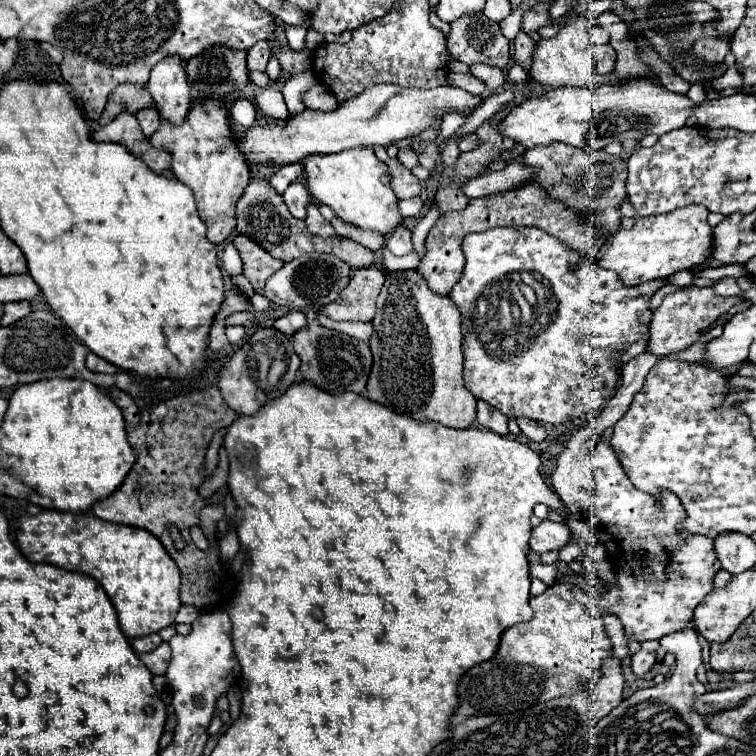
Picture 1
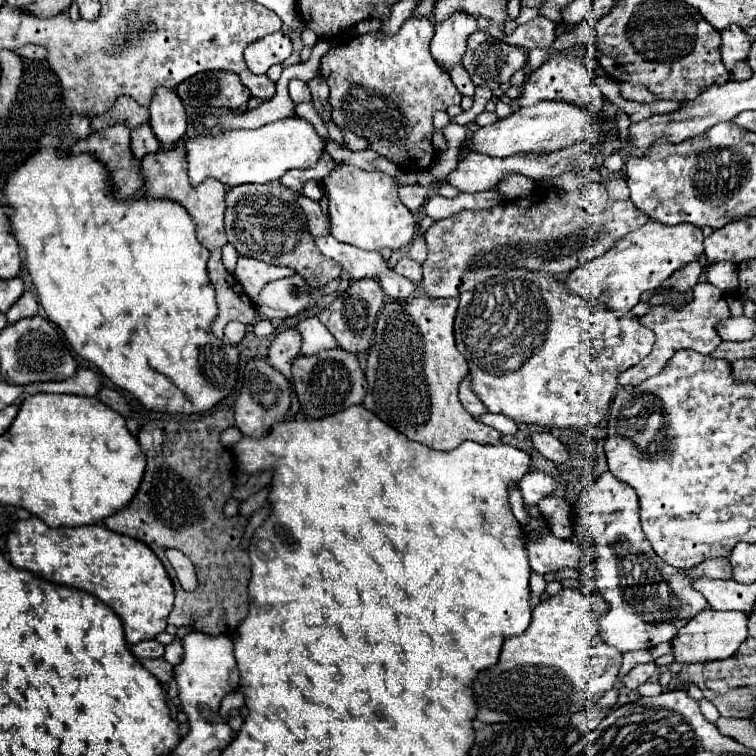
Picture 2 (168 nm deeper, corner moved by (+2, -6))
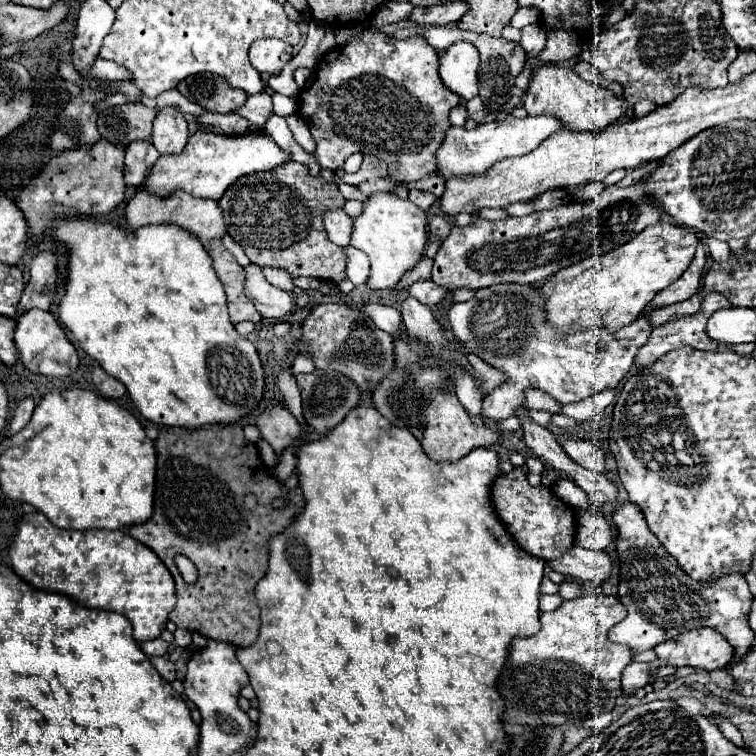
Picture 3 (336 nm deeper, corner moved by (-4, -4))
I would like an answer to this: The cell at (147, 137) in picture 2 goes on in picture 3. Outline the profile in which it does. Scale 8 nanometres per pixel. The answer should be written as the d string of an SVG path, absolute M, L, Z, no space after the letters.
M134 140L134 144L126 150L126 166L124 166L124 180L128 186L140 186L154 162L160 158L160 152L148 140Z

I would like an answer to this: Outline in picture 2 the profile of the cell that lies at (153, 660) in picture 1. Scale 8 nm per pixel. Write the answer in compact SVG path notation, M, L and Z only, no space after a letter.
M156 658L156 660L142 660L142 664L146 666L148 672L152 672L160 682L170 682L172 678L172 666L164 660L164 658Z

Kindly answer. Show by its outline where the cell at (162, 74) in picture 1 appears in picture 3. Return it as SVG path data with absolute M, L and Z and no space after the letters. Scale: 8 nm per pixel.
M166 106L156 114L150 142L158 148L160 154L182 152L188 136L188 122L178 106Z

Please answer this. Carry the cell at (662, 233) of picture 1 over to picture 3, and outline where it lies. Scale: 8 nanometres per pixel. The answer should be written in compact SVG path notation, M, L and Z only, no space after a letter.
M658 222L608 254L590 256L562 268L540 288L546 296L548 320L564 334L594 326L604 326L608 332L616 332L636 320L660 290L684 274L694 258L696 246L698 238L690 228Z

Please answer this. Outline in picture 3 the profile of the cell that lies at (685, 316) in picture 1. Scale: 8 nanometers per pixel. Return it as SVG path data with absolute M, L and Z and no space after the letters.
M708 292L706 298L702 300L702 306L700 310L694 314L694 316L674 316L672 320L668 320L666 324L660 324L656 328L652 328L652 336L650 340L638 350L638 356L634 358L634 366L636 370L640 368L648 368L650 364L654 364L656 360L660 360L666 352L670 350L676 350L680 346L692 346L692 348L698 348L698 350L706 350L706 352L718 352L720 350L720 344L716 340L710 340L706 336L706 320L720 308L730 308L730 300L726 300L726 296L722 296L720 292Z

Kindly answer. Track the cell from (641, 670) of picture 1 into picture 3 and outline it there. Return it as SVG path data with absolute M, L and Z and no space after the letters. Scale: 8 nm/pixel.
M632 662L622 674L622 688L626 694L634 694L638 688L644 688L650 682L654 682L654 676L650 674L650 664L646 662Z

